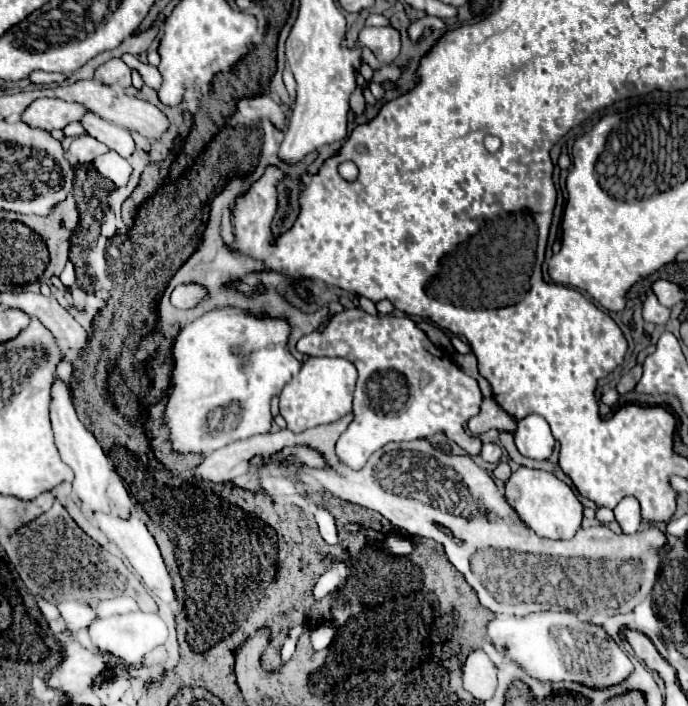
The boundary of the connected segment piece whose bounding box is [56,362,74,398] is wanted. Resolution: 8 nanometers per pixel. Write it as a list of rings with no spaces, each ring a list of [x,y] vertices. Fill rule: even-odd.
[[[63,362],[59,363],[56,367],[56,374],[57,376],[64,382],[67,390],[72,398],[72,389],[74,384],[72,384],[72,370],[70,364],[63,364]]]

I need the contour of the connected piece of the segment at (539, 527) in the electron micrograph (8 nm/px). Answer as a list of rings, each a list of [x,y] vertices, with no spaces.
[[[521,467],[517,473],[511,475],[511,479],[513,479],[513,487],[511,485],[505,487],[507,499],[521,515],[521,519],[537,535],[547,539],[571,539],[581,529],[583,503],[567,483],[559,481],[553,473],[535,471],[527,467]]]

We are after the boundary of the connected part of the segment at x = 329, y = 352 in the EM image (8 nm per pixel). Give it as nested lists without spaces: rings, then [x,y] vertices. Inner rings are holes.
[[[345,309],[331,315],[323,331],[313,331],[299,339],[297,351],[309,357],[343,357],[359,371],[353,421],[335,445],[341,463],[353,471],[363,469],[367,459],[387,443],[427,439],[435,433],[445,433],[447,439],[455,441],[471,457],[481,453],[483,441],[465,433],[465,423],[479,413],[481,405],[477,381],[461,373],[409,317],[369,315],[363,309]],[[387,373],[399,373],[403,381],[375,381],[375,377],[387,377]]]

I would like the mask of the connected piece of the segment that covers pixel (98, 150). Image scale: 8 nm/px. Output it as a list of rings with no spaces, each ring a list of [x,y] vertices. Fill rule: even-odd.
[[[81,135],[77,139],[73,139],[69,151],[67,151],[67,159],[77,165],[77,163],[91,163],[95,157],[107,153],[109,147],[99,143],[97,139],[93,139],[91,135]]]

